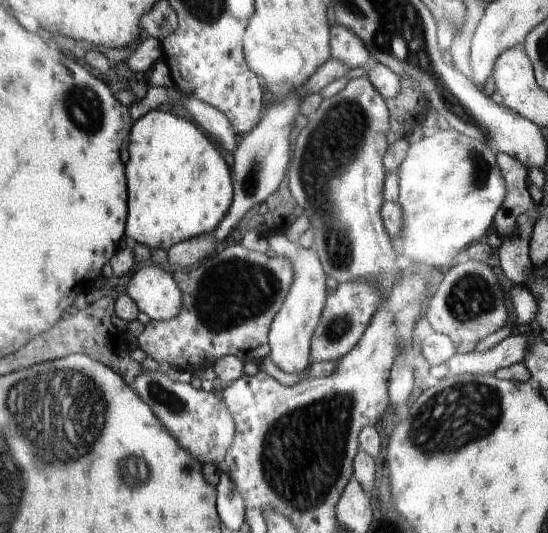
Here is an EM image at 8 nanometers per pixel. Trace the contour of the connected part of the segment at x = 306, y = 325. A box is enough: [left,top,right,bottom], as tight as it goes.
[267,235,327,373]

